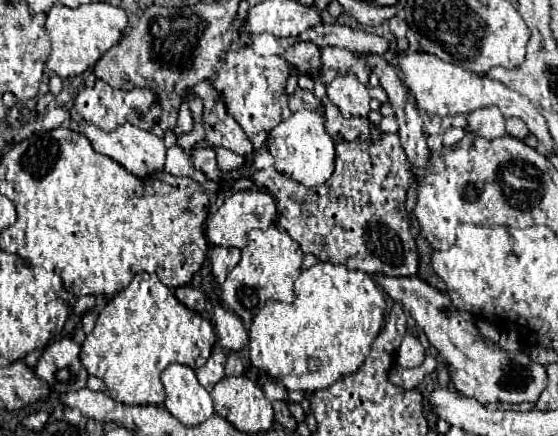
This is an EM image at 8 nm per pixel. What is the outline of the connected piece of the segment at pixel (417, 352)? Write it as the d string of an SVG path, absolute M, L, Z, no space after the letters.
M406 335L398 349L398 365L400 367L420 367L426 359L426 349L418 343L416 337Z

